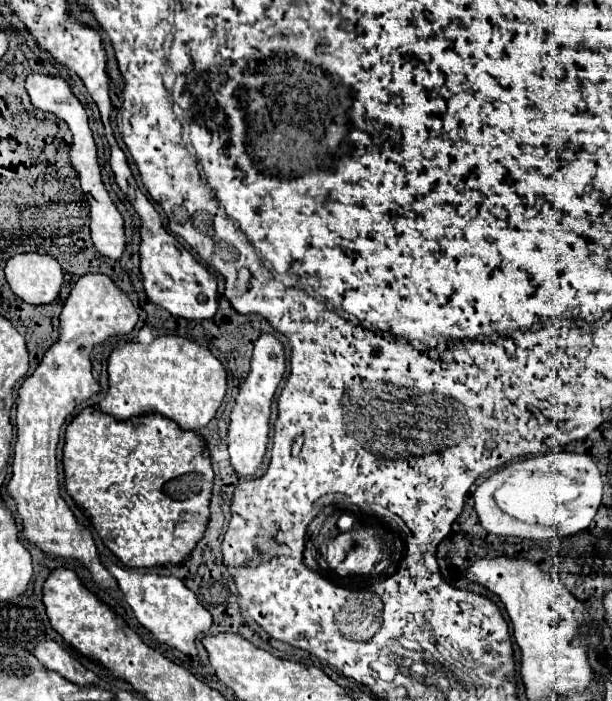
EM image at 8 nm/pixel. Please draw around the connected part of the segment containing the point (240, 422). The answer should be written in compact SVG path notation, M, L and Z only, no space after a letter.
M261 335L253 349L253 361L251 371L247 379L243 381L235 405L231 409L229 417L229 431L227 431L227 447L231 465L239 473L239 477L251 477L265 455L267 449L267 435L269 435L269 413L271 413L271 401L277 391L277 385L285 373L285 351L281 343L273 335Z

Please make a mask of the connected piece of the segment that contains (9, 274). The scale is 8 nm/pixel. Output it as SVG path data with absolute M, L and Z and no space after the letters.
M19 253L7 261L5 279L17 297L41 305L57 299L63 273L61 265L51 255Z

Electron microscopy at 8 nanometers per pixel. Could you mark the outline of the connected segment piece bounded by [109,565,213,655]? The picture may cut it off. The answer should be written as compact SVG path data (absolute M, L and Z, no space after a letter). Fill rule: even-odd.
M111 565L111 575L117 579L119 589L125 593L125 601L131 605L135 617L147 627L153 637L185 655L197 655L197 639L207 635L213 627L211 613L197 601L195 593L185 587L177 577L163 577L155 573L143 573Z

